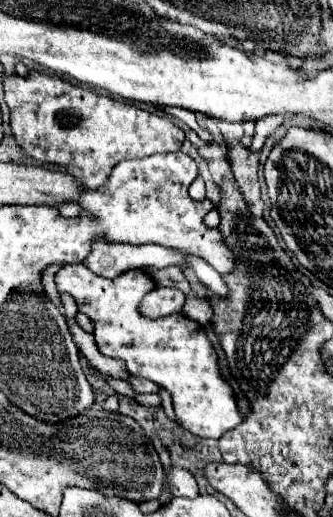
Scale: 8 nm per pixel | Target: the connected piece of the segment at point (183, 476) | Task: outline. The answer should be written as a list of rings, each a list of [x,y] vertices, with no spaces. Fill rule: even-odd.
[[[173,466],[171,474],[167,478],[167,484],[171,486],[171,492],[175,496],[195,498],[199,494],[199,488],[197,488],[197,482],[195,482],[193,474],[189,470],[183,470],[183,468],[177,468],[177,466]]]

